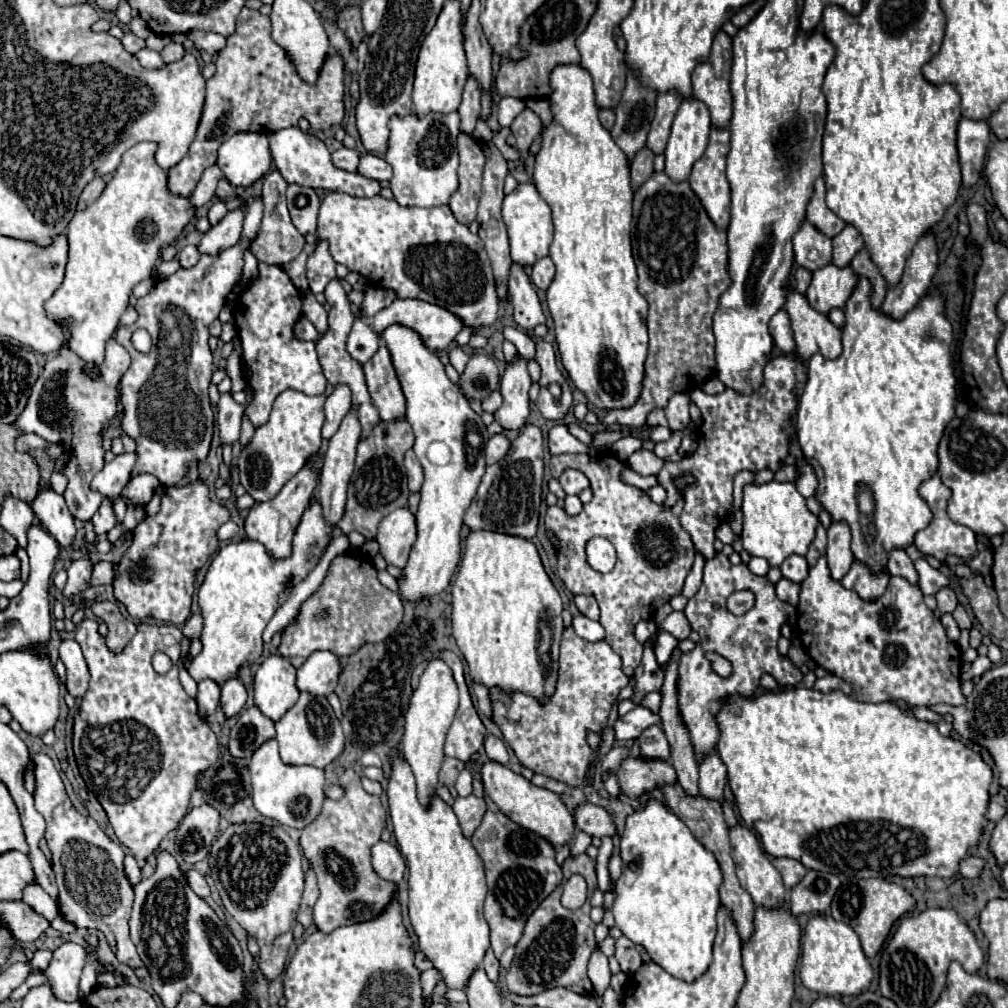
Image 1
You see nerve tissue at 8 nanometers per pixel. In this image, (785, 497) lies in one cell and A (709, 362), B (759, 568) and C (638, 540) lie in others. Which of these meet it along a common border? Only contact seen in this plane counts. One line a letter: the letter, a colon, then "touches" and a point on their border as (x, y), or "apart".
A: apart
B: touches (762, 557)
C: apart

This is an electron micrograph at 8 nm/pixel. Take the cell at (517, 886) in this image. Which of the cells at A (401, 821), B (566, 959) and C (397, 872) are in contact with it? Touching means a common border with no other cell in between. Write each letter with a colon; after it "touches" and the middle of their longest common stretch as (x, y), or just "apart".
A: touches (486, 891)
B: touches (533, 911)
C: apart

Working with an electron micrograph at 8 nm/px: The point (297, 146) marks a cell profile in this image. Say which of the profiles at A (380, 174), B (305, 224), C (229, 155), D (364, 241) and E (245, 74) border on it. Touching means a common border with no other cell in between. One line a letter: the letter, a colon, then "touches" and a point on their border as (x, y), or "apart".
A: touches (368, 177)
B: touches (304, 185)
C: touches (270, 151)
D: touches (352, 195)
E: touches (282, 129)

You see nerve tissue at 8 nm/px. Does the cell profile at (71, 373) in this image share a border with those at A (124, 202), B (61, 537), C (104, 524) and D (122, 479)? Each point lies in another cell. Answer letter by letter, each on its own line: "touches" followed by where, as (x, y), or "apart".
A: touches (77, 353)
B: touches (67, 507)
C: touches (97, 508)
D: touches (92, 479)

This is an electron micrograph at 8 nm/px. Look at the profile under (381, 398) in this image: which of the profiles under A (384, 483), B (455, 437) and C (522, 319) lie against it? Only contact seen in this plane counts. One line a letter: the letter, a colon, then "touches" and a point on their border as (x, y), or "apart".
A: touches (392, 419)
B: touches (396, 376)
C: apart

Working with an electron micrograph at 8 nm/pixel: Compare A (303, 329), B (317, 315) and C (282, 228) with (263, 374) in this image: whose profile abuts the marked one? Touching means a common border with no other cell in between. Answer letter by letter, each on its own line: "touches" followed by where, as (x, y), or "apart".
A: touches (296, 337)
B: touches (301, 305)
C: touches (270, 263)

